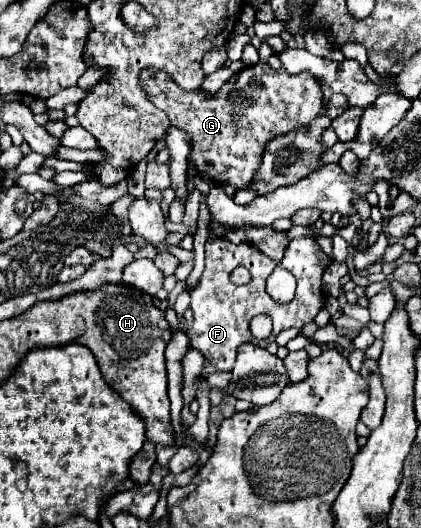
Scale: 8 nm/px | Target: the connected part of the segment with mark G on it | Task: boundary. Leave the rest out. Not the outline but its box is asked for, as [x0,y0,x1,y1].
[141,60,323,190]

